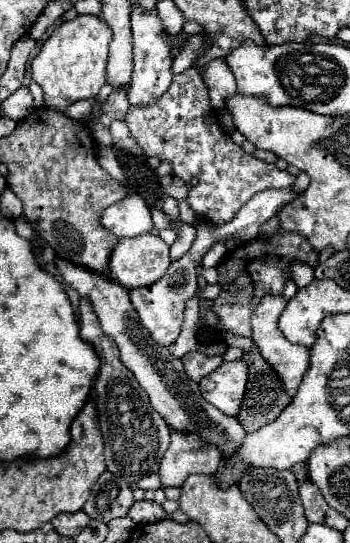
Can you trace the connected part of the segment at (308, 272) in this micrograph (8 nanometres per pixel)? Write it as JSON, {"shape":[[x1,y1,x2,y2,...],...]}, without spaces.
{"shape":[[293,264,293,280,297,288,305,288,313,280,313,268,307,264]]}

